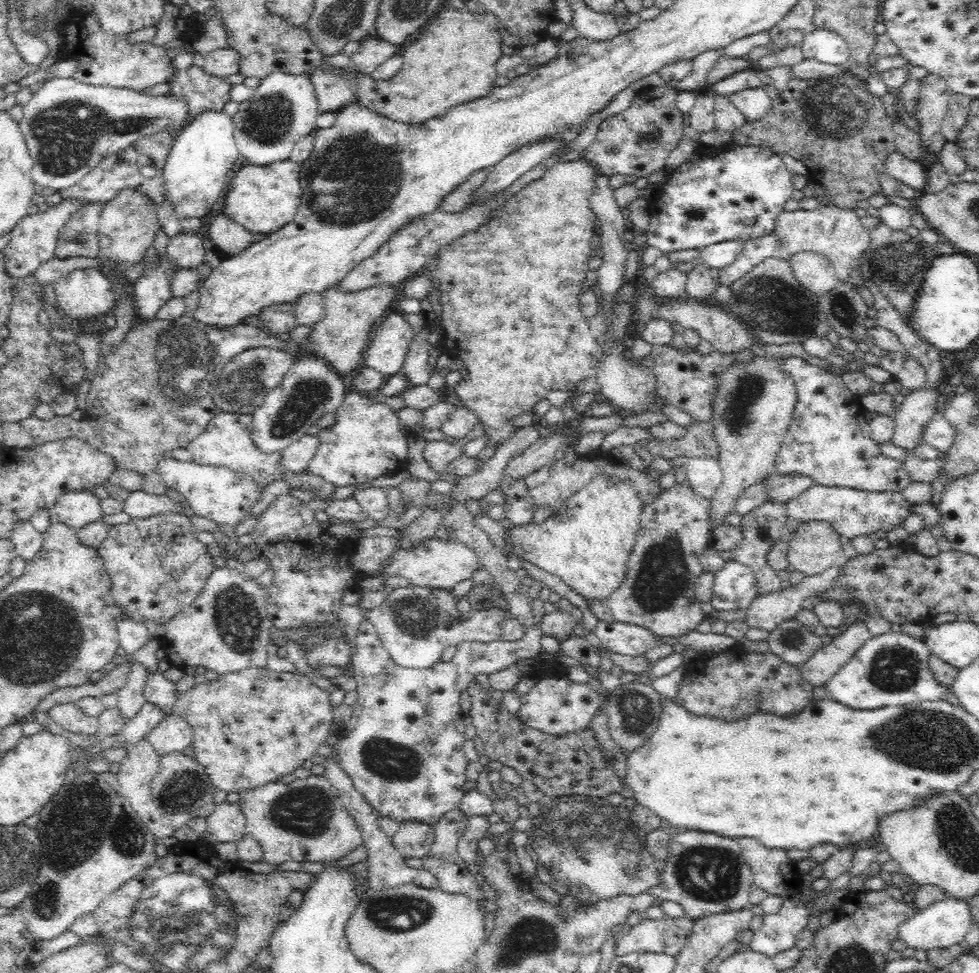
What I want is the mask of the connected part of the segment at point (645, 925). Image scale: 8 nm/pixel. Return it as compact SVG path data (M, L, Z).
M664 916L661 919L646 919L642 917L639 924L633 927L625 927L621 930L621 934L615 942L614 956L634 951L664 953L676 956L688 942L692 929L693 920L686 916L682 918L668 918Z

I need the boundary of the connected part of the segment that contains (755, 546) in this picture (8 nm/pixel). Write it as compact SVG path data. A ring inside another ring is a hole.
M770 500L742 515L740 523L742 540L734 548L733 557L734 560L753 569L754 574L756 574L757 592L759 596L779 592L782 589L782 581L778 578L777 572L766 562L766 554L768 554L768 550L772 548L772 545L786 534L786 520L787 510L785 504Z

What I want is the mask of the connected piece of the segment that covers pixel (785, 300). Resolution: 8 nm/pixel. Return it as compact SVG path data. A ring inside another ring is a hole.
M768 258L757 264L750 272L730 285L731 297L727 301L731 314L735 316L761 344L793 344L807 338L826 338L830 329L825 314L819 309L817 295L806 290L794 276L791 261Z

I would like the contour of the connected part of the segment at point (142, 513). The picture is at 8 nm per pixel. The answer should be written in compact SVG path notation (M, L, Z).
M140 489L131 492L123 502L123 511L131 518L150 518L155 514L182 513L180 504L175 503L167 495L148 494Z

